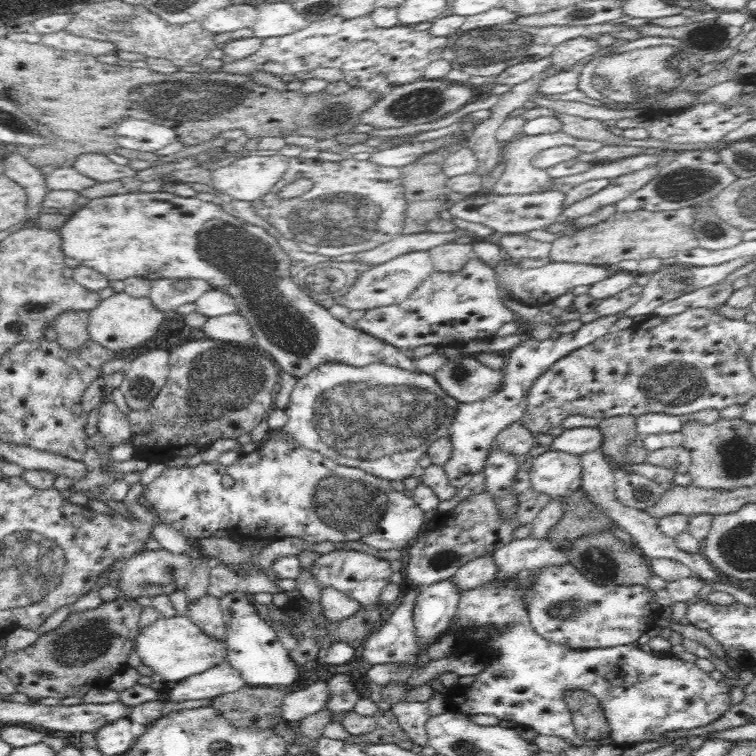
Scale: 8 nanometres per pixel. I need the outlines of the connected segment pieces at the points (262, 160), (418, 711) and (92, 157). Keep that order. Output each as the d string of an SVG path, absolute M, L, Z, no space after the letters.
M281 154L273 156L243 155L230 165L214 170L214 174L211 174L211 184L213 188L230 195L233 199L251 203L256 198L260 198L260 196L270 192L271 186L278 182L278 178L288 168L288 160L288 157Z
M405 698L398 703L391 704L389 710L397 718L402 730L406 732L413 744L421 747L428 746L425 724L431 715L427 702L408 701Z
M80 154L80 158L75 160L73 167L96 182L112 182L112 180L120 180L126 176L134 176L134 170L128 166L118 166L114 162L110 162L106 156L98 156L98 154Z

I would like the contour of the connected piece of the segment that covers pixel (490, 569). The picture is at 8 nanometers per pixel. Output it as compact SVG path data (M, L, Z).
M488 553L464 564L451 576L451 581L455 590L462 594L469 592L470 588L483 586L498 576L493 555Z

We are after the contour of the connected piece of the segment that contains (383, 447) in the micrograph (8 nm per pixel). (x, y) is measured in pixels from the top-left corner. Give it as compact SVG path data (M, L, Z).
M340 363L320 364L320 366L311 370L306 376L297 379L289 397L287 407L285 408L288 422L282 428L274 431L284 431L284 433L290 435L292 440L296 441L298 445L308 450L318 452L327 458L332 458L332 460L336 460L338 464L364 470L368 475L391 482L392 480L404 480L408 476L411 476L417 465L424 469L432 465L430 457L428 457L425 452L428 452L428 447L435 440L448 437L448 428L450 428L450 424L452 424L456 416L458 405L459 402L456 401L456 399L452 399L452 397L440 387L433 375L420 372L404 372L404 370L400 370L400 368L392 368L392 365L384 363L369 364L366 368L352 368L352 366Z

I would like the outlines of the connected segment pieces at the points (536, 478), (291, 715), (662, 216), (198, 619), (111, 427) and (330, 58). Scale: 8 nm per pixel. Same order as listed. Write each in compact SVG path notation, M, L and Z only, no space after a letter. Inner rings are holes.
M550 449L530 461L532 466L528 472L532 487L536 492L550 496L552 499L559 499L572 496L574 492L578 492L581 489L583 469L578 456Z
M316 681L304 689L289 692L282 701L281 715L287 723L302 720L325 708L329 690L327 681Z
M695 206L674 211L616 212L594 226L578 229L572 236L564 235L551 242L549 258L552 262L616 268L621 260L674 257L678 252L698 247L698 239L692 227L694 215Z
M206 594L196 603L188 606L187 617L204 633L214 636L215 640L226 640L225 622L219 600Z
M104 399L98 411L98 433L107 446L118 446L131 440L129 417L116 407L113 400Z
M369 15L356 20L332 16L312 22L307 28L292 34L263 39L261 48L255 54L224 63L221 71L226 74L250 75L264 70L281 77L296 72L308 73L308 70L326 66L342 70L346 76L345 81L352 88L362 87L384 96L396 87L424 78L426 66L430 62L445 58L444 48L449 39L430 36L428 31L417 32L411 26L378 28Z

